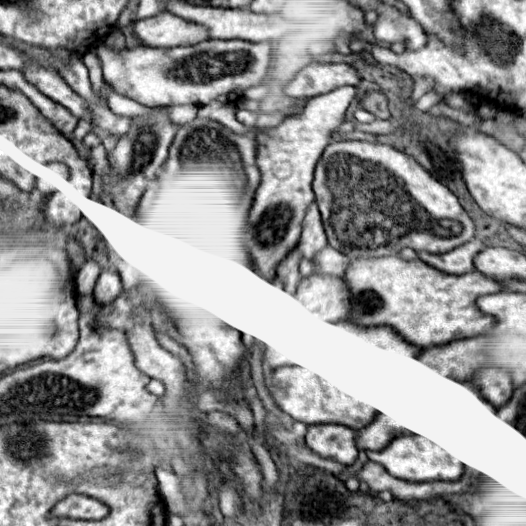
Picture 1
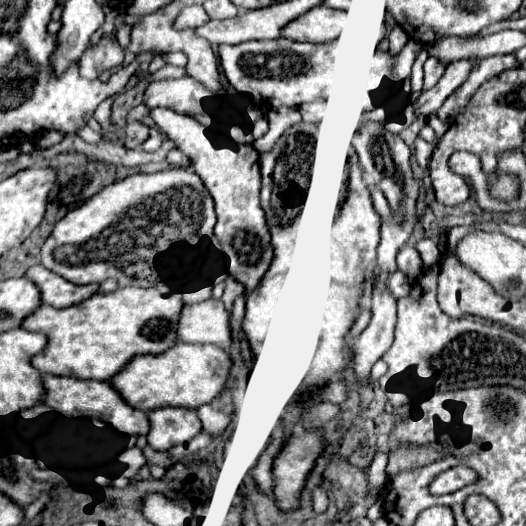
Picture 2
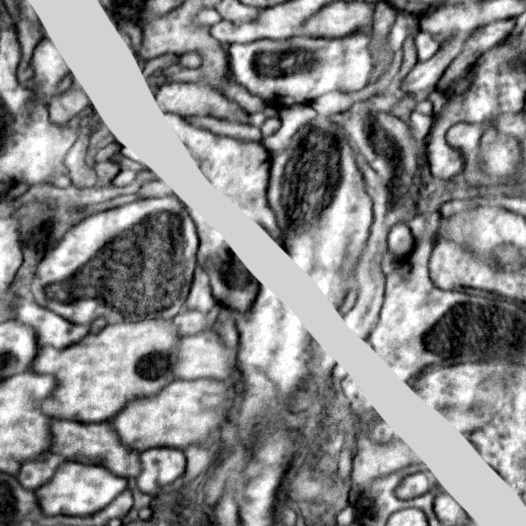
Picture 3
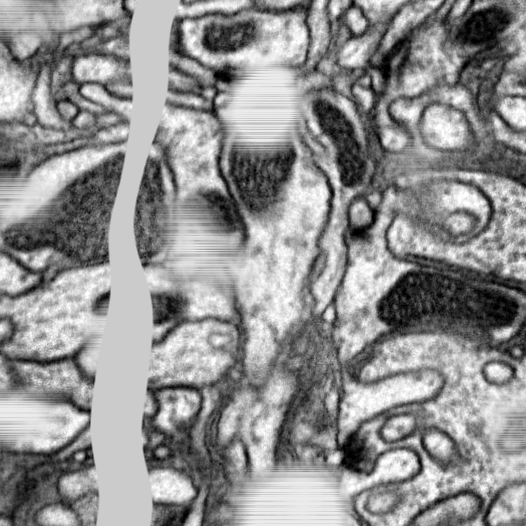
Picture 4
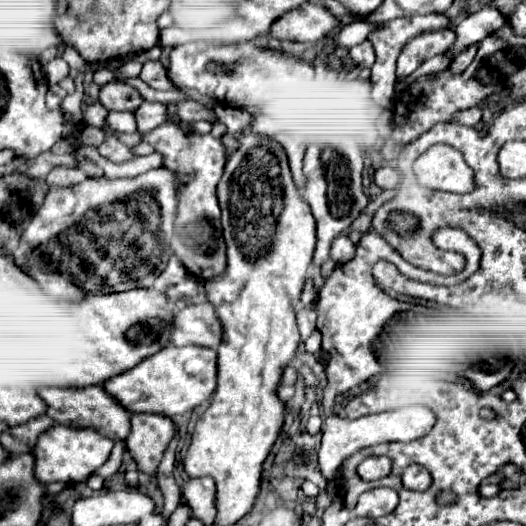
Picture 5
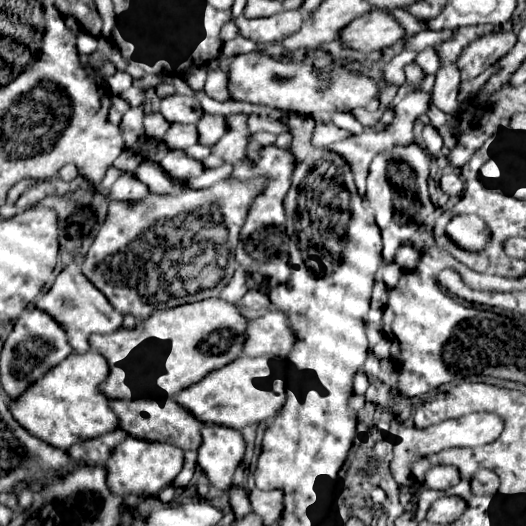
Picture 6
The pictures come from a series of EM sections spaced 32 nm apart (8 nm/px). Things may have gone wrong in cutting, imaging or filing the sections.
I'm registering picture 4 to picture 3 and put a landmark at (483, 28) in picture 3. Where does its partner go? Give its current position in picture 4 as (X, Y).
(412, 6)

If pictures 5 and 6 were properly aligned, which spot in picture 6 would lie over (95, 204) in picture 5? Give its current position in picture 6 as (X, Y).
(160, 216)

